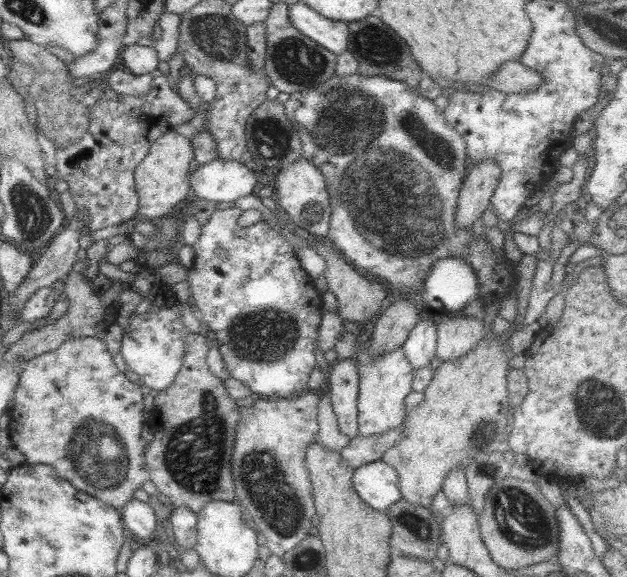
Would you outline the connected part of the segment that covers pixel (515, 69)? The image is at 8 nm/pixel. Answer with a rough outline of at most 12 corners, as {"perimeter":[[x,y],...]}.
{"perimeter":[[507,61],[487,81],[502,93],[529,93],[545,83],[539,72]]}

